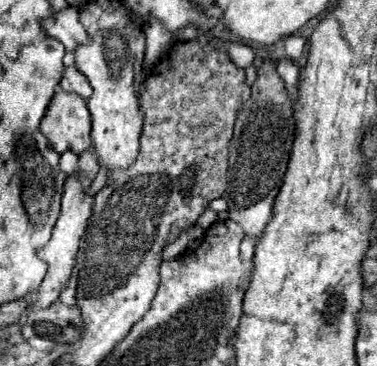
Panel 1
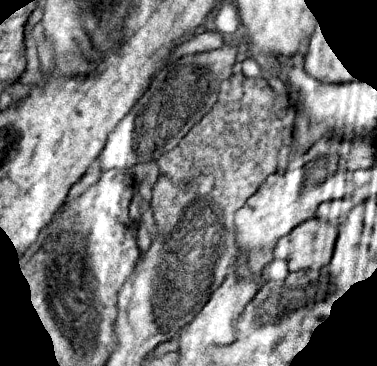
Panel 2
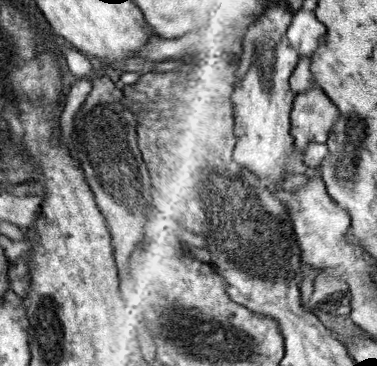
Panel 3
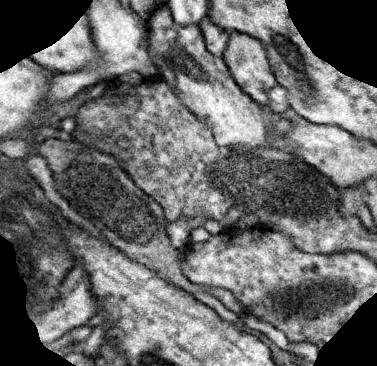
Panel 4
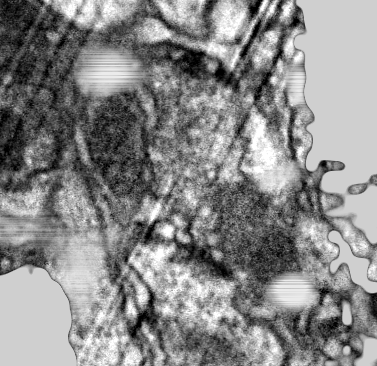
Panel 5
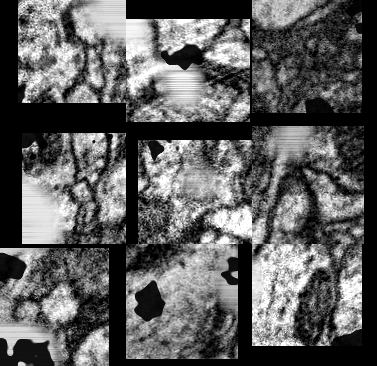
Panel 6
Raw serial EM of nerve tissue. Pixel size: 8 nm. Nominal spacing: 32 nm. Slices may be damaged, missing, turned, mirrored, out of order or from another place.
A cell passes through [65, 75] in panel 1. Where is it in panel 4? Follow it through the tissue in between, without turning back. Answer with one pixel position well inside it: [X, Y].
[218, 40]

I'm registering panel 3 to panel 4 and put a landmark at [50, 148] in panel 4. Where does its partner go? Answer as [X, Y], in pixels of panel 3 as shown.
[101, 84]

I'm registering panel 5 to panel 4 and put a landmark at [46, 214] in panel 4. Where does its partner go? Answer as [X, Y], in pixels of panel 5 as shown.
[59, 120]

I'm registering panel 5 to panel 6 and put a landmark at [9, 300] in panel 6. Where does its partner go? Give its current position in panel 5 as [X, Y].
[353, 292]

